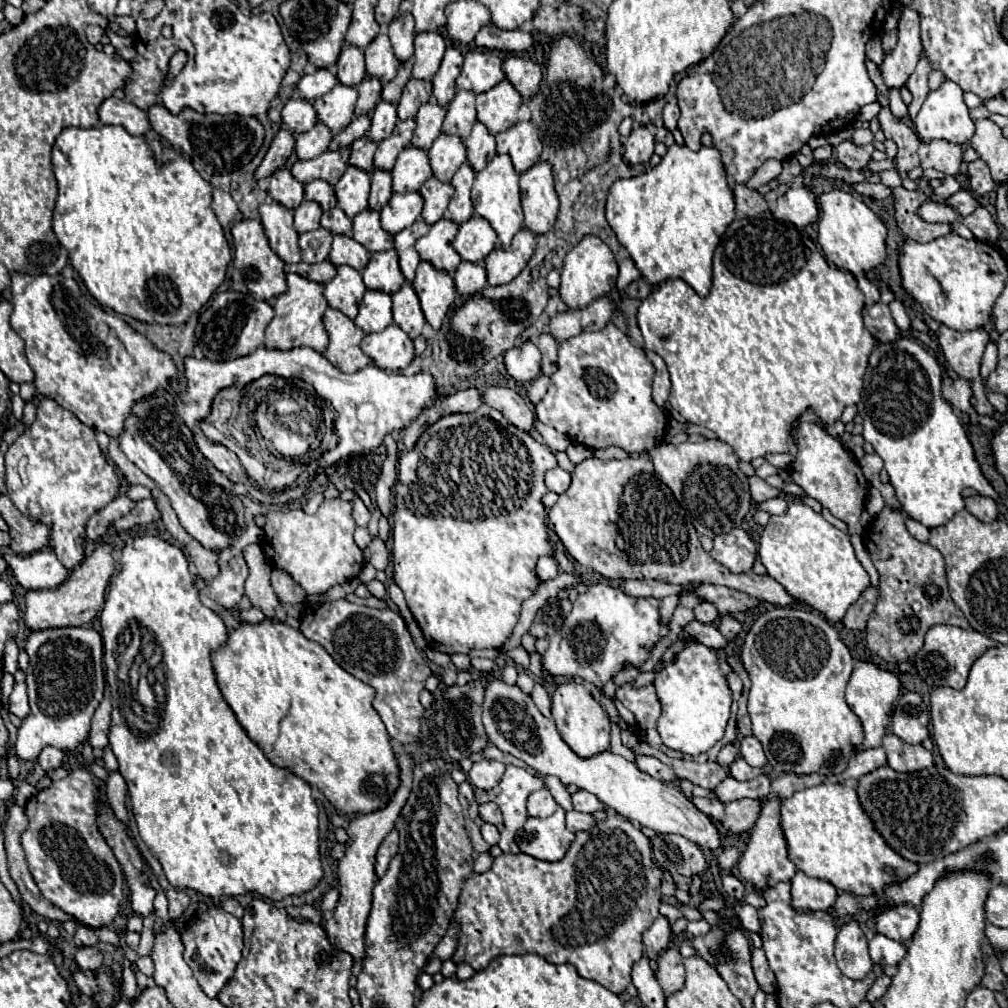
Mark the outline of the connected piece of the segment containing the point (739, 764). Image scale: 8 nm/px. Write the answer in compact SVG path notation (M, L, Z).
M738 757L732 765L730 765L730 775L738 781L750 781L758 775L758 771L754 767L750 767L742 757Z

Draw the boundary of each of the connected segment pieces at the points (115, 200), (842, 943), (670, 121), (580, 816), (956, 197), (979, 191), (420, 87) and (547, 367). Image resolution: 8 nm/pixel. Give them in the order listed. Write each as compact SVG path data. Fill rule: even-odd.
M100 125L100 127L92 127L92 129L64 129L56 143L54 143L54 175L58 179L60 191L58 191L58 201L56 201L56 209L54 209L54 221L52 221L52 229L54 235L58 237L60 245L66 247L68 255L70 255L70 263L76 269L76 273L80 275L80 279L84 281L88 293L102 305L102 307L110 307L114 313L120 315L130 315L138 321L144 323L160 323L160 325L182 325L188 321L188 317L196 311L200 311L206 301L210 299L210 295L220 287L220 283L226 277L226 267L232 259L232 251L230 245L224 237L224 231L216 219L216 213L212 209L212 185L208 181L204 181L198 171L192 167L192 163L188 159L184 159L182 155L174 155L168 147L154 147L156 143L152 141L152 153L150 153L150 141L146 137L134 137L130 133L126 133L126 129L122 129L120 125Z
M856 921L846 923L838 931L836 961L840 971L854 981L862 981L874 969L874 963L868 955L868 941Z
M674 101L666 103L664 111L662 111L662 119L664 119L664 127L668 131L674 131L676 125L678 125L678 105Z
M568 811L566 813L566 829L570 829L572 833L576 831L586 831L594 825L596 821L592 819L592 815L586 813L578 813L578 811Z
M958 191L954 195L950 195L946 199L946 205L950 205L954 211L958 211L960 215L968 215L976 209L976 199L970 195L970 191Z
M980 159L968 165L968 181L970 181L970 191L976 197L986 197L992 189L996 189L996 183L990 177L988 165Z
M410 79L398 103L398 119L414 119L418 107L432 99L432 83L422 79Z
M542 333L538 339L538 349L542 353L542 375L550 377L556 369L556 351L558 351L558 343L554 341L554 337L550 333Z

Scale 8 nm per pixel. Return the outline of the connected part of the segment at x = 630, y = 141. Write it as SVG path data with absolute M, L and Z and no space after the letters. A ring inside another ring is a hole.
M642 125L634 127L632 133L624 139L624 159L632 165L636 163L648 163L654 155L654 135Z

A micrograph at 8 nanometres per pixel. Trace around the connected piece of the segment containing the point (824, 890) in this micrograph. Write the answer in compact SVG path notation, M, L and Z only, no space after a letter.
M802 871L792 879L792 905L798 913L828 911L834 903L836 889L828 881L810 879Z

